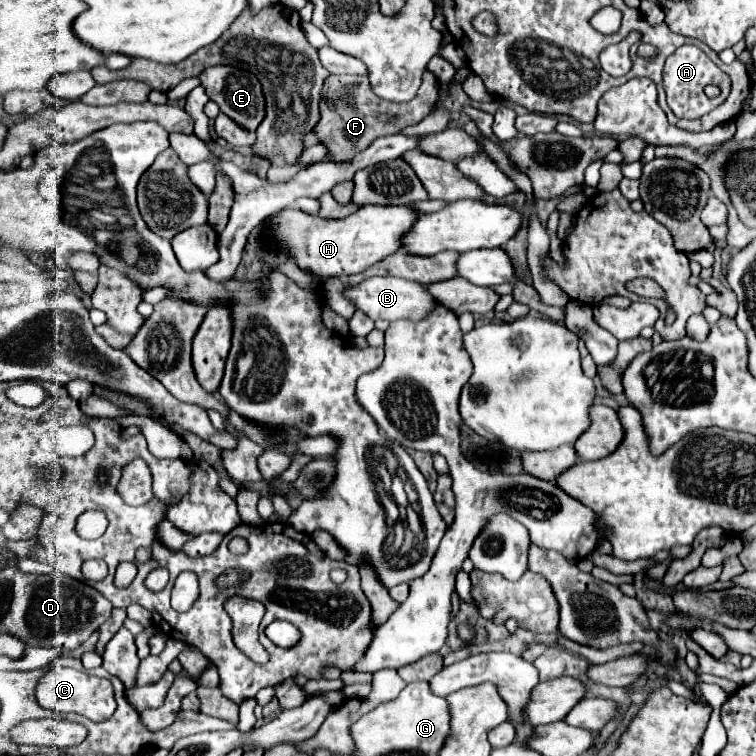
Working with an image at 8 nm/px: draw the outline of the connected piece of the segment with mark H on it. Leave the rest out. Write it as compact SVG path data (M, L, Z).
M366 205L344 219L322 219L296 209L282 209L268 221L270 235L282 249L290 251L290 257L300 269L328 277L348 277L362 273L388 255L394 255L402 247L402 235L412 229L420 213L412 205L378 207Z

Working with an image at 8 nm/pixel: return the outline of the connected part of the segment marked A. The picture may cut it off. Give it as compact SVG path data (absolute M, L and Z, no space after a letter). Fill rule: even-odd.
M682 45L666 59L666 65L662 71L662 83L666 91L666 103L672 109L672 113L678 115L678 119L698 119L710 113L720 103L724 103L726 97L730 95L730 77L722 69L718 69L696 45ZM708 83L720 85L722 93L716 99L706 97L704 87Z

